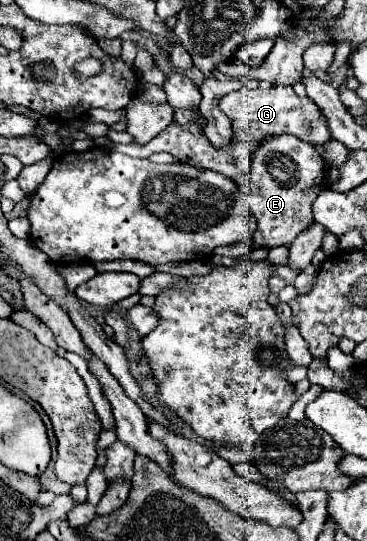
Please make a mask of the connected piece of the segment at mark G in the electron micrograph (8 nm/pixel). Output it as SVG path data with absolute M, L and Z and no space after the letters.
M269 86L269 88L257 88L257 90L241 88L241 90L221 96L217 106L231 120L231 128L233 128L231 142L223 148L215 148L207 140L207 136L199 128L199 122L189 122L187 126L181 126L181 124L175 124L175 120L173 120L169 124L169 128L165 128L161 134L157 134L151 142L147 142L143 146L115 144L115 150L123 152L127 156L133 156L133 158L149 158L153 152L169 152L183 164L205 168L205 170L215 170L219 174L229 176L239 186L245 186L249 182L251 156L265 138L291 134L313 146L325 146L333 140L327 120L321 114L321 110L317 108L317 104L309 98L299 98L291 86Z

